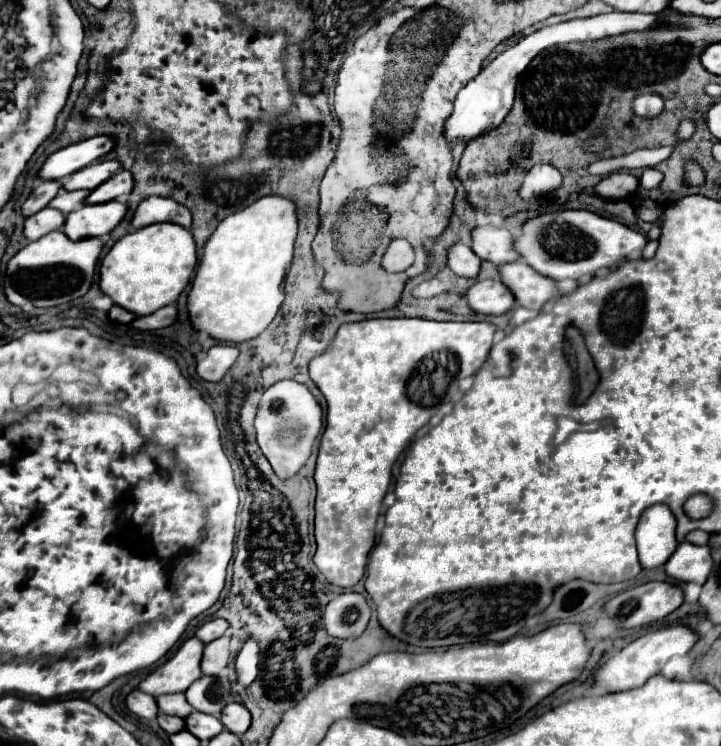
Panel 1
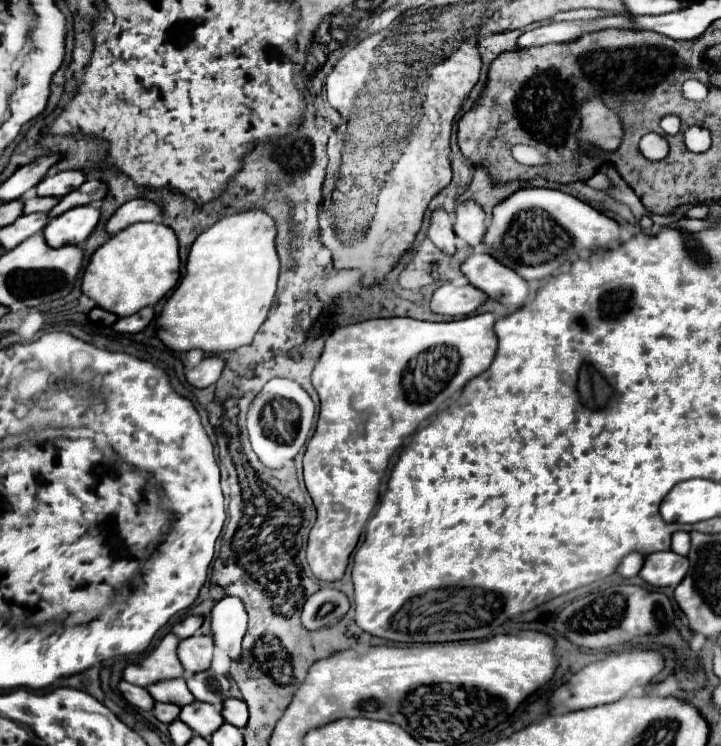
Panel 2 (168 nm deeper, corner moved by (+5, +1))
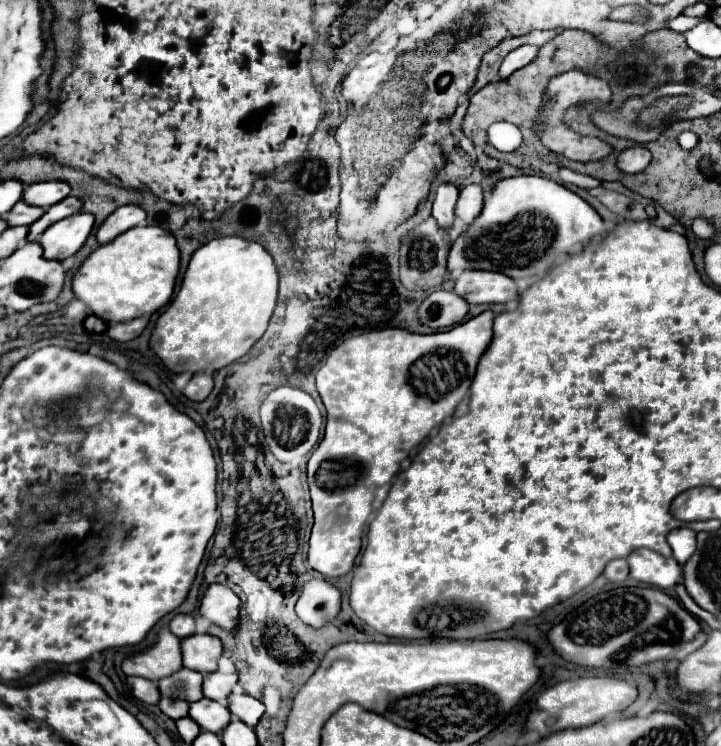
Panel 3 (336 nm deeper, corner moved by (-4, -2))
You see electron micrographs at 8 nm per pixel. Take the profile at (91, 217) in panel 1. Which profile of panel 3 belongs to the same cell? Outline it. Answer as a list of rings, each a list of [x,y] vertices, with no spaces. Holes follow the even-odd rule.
[[[76,213],[50,225],[50,229],[44,231],[38,239],[44,249],[44,259],[64,261],[72,257],[86,243],[92,225],[94,217],[90,213]]]

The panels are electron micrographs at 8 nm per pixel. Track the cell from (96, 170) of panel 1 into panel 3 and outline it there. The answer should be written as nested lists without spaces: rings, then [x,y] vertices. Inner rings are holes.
[[[44,181],[44,183],[26,185],[22,199],[28,205],[48,207],[48,205],[54,205],[54,203],[62,201],[68,195],[70,195],[70,185],[68,183],[64,183],[64,181]]]

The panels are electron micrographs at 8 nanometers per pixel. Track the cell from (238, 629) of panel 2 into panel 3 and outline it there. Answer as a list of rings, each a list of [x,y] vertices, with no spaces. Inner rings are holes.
[[[212,583],[200,599],[200,615],[224,629],[232,629],[238,625],[240,599],[226,585]]]

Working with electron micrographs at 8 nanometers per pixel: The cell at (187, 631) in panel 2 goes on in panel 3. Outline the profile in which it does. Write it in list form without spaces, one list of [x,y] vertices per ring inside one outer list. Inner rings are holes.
[[[176,615],[176,617],[172,617],[172,621],[170,621],[170,631],[176,635],[176,637],[180,637],[180,639],[184,639],[184,637],[188,637],[188,635],[192,635],[194,633],[194,619],[192,619],[192,615]]]

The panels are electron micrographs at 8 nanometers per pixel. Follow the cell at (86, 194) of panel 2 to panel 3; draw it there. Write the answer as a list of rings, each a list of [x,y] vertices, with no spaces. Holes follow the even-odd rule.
[[[68,195],[68,197],[62,199],[60,203],[48,207],[48,209],[44,211],[44,215],[28,227],[30,231],[28,231],[26,241],[34,241],[34,239],[36,239],[38,235],[42,235],[52,223],[56,223],[56,221],[68,217],[68,215],[74,215],[74,213],[78,213],[78,211],[80,211],[80,201],[78,201],[76,197],[72,197],[72,195]]]

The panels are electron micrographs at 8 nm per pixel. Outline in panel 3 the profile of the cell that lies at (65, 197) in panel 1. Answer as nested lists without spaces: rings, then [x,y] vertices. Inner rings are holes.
[[[18,201],[6,215],[6,223],[8,227],[16,227],[16,225],[30,225],[32,221],[40,219],[40,215],[44,213],[44,209],[40,207],[32,207],[32,205],[26,205],[24,201]]]

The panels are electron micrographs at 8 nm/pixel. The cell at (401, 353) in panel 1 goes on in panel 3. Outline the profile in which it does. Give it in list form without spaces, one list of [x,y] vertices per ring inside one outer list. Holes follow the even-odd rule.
[[[484,311],[450,331],[418,335],[406,329],[368,331],[338,345],[316,375],[316,387],[326,407],[326,431],[318,449],[308,461],[308,485],[314,509],[314,527],[310,535],[308,563],[324,577],[346,575],[362,547],[362,529],[370,515],[374,485],[388,483],[408,453],[422,443],[428,433],[450,417],[456,405],[466,397],[476,373],[476,365],[492,339],[494,313]]]

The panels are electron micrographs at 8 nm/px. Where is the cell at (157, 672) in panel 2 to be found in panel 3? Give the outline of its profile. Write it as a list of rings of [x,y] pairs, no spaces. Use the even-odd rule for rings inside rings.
[[[160,631],[150,649],[130,655],[122,661],[122,671],[126,675],[146,677],[150,681],[158,681],[176,673],[182,667],[180,655],[180,639],[170,631]]]

